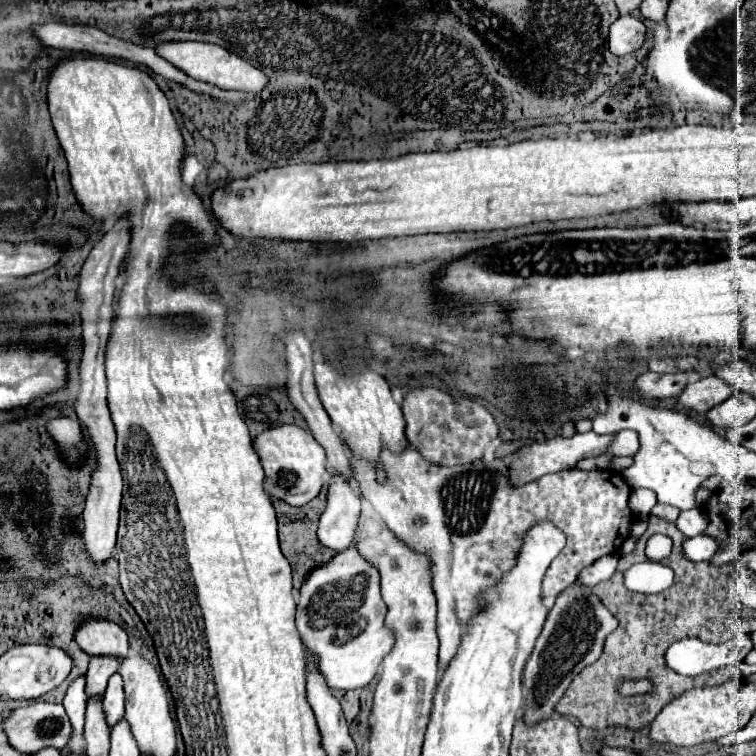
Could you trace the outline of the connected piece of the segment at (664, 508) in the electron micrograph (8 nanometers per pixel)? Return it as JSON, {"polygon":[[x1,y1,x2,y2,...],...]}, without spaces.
{"polygon":[[655,505,653,507,653,511,651,511,653,515,657,515,657,517,663,517,663,519,669,519,669,521,675,521,677,519,677,515,679,515,679,509,677,507,671,507,671,505]]}

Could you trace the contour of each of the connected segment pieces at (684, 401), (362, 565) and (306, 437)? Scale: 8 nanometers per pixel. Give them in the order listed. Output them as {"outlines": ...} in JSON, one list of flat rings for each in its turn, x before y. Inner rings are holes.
{"outlines":[[[707,375,697,381,691,381,685,387,685,391,679,395,679,405,685,411,693,411,701,415,713,409,715,405,723,403,731,393,733,393,733,387,729,383,725,383,715,375]],[[355,547,307,575,297,607,297,629,303,645,319,655,319,669,331,689,361,689,377,675,383,655,395,643,395,633,385,625,385,615,379,569,375,563,367,563]],[[281,425,261,433,255,441,255,451,261,459,265,469,265,489,271,491,273,487,283,487,281,499,293,507,307,505,315,499,325,483,325,449,317,443,317,439,303,427,297,425]]]}

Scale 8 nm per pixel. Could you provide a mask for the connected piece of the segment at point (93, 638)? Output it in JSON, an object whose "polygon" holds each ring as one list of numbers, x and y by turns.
{"polygon":[[85,615,77,621,73,635,79,647,91,655,117,655,123,659,129,649,125,629,111,619]]}

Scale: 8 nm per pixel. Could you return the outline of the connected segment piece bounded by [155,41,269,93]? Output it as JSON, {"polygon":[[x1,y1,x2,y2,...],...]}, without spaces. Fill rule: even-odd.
{"polygon":[[171,41,171,43,161,43,155,47,155,51,167,59,169,63,175,63,177,69,181,69,183,73,187,73,189,77,197,79,197,81,205,81,211,85,217,85,221,89,237,89,237,91,261,91,261,87,267,87,269,79,267,75,257,69,255,65,251,65,247,59,227,51,221,45,213,45,213,43,197,43,197,41]]}

